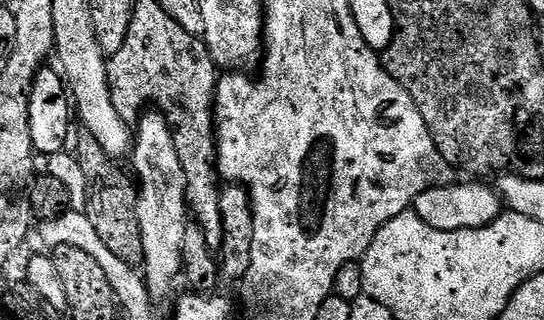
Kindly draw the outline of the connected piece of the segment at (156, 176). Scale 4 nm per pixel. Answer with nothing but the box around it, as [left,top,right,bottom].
[130,111,190,299]

